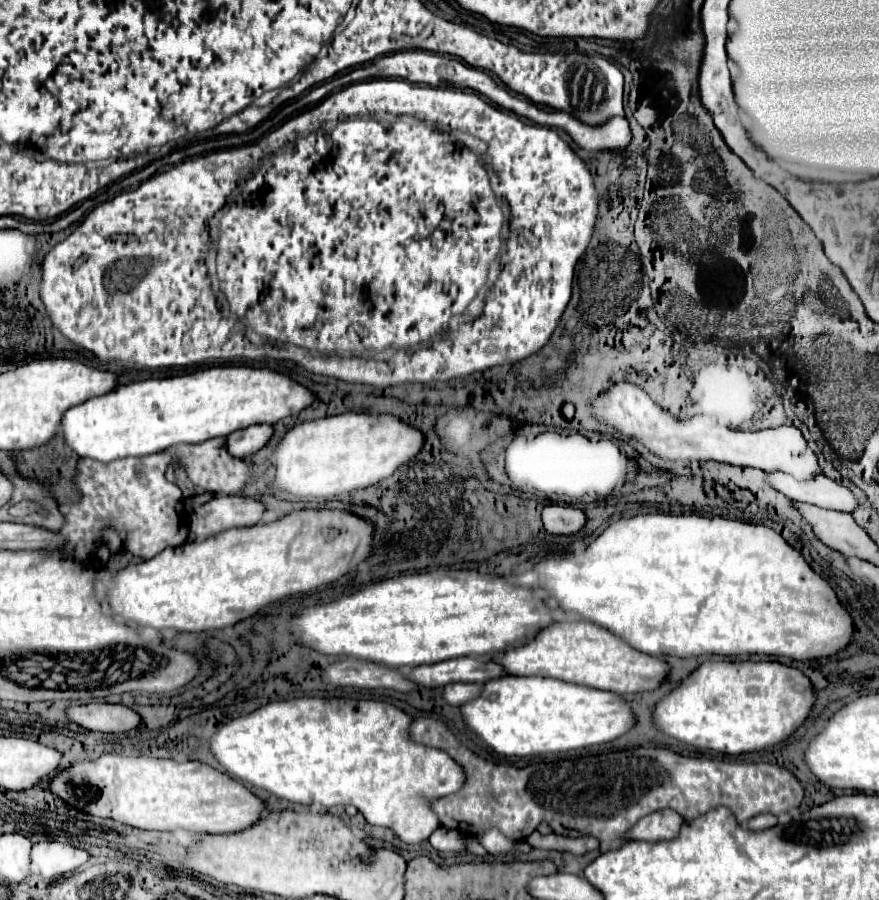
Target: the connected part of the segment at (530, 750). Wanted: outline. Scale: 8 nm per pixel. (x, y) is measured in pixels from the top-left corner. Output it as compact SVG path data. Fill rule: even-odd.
M504 675L486 681L480 697L458 709L466 727L478 733L490 749L506 757L558 753L608 743L636 723L630 707L616 693L544 677Z

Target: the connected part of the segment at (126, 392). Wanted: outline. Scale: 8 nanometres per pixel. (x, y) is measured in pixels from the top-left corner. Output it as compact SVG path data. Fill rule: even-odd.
M210 367L182 377L146 379L128 385L118 385L114 391L106 395L88 399L68 409L60 421L60 437L80 457L90 457L102 463L110 463L122 457L144 457L150 453L160 453L180 443L202 443L212 437L226 437L236 429L246 429L256 423L272 425L288 415L300 413L310 403L312 403L312 393L306 387L270 369Z

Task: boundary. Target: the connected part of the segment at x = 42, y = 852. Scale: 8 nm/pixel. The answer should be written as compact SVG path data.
M42 841L32 847L32 873L54 881L88 861L88 853L68 843Z

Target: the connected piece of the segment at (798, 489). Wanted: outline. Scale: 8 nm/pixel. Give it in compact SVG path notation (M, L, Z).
M766 473L766 483L792 501L812 503L822 509L836 509L852 513L856 507L854 495L828 477L814 477L814 481L798 481L788 473Z

